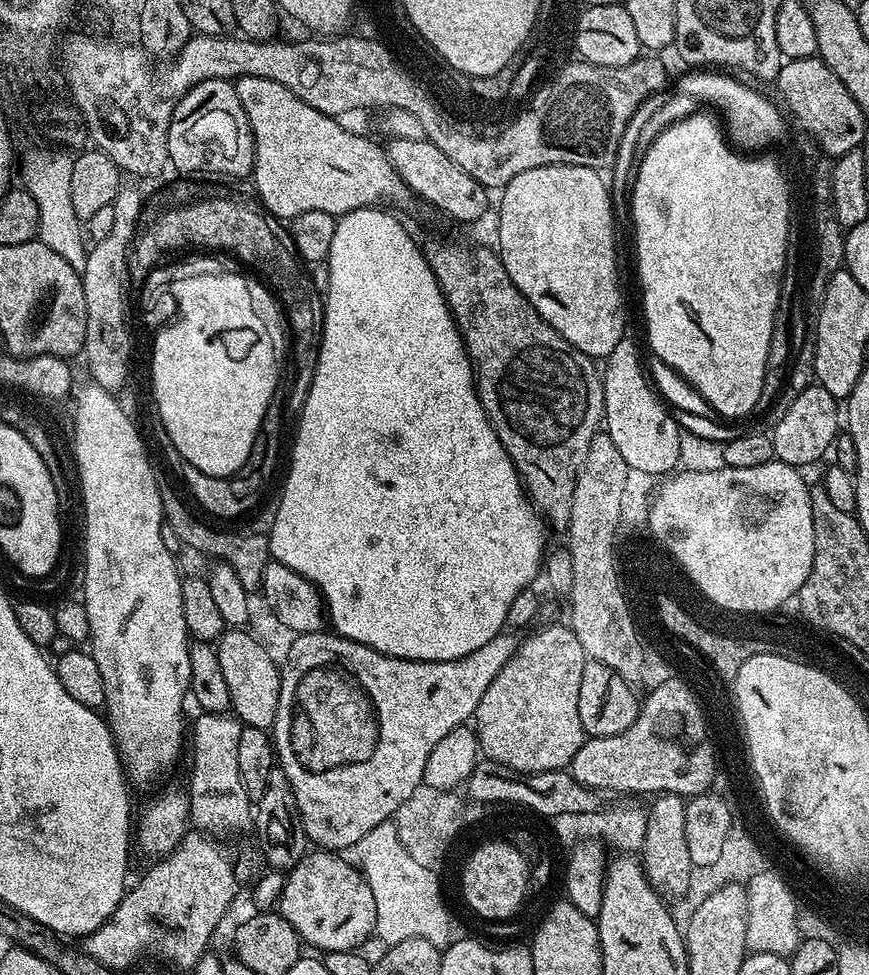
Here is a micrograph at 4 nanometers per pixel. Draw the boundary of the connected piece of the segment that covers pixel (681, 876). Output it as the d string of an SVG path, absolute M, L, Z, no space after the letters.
M671 794L657 795L655 800L652 810L648 816L646 814L646 823L642 828L644 872L661 897L684 896L692 888L692 872L694 873L690 849L686 843L686 810L684 809L686 800L683 796Z

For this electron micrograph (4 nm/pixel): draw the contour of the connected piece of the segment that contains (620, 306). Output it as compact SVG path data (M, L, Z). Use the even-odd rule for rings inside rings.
M569 164L538 166L534 170L526 170L522 174L518 174L518 178L505 184L499 193L501 196L498 255L506 266L506 274L510 274L510 282L514 282L514 286L518 286L518 290L528 299L530 306L534 306L534 310L538 310L540 317L550 326L554 326L554 330L558 330L558 334L562 334L562 338L566 338L566 342L570 342L570 346L582 350L582 354L593 358L608 357L610 350L614 350L614 346L618 346L618 342L625 339L626 336L626 332L624 332L624 296L620 293L620 276L616 273L616 232L612 229L612 200L608 197L608 188L600 176L603 175L597 169L586 166L570 166Z

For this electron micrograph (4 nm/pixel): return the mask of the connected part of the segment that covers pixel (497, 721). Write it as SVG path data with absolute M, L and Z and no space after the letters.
M563 623L540 628L533 636L525 635L506 666L498 670L498 678L486 686L486 694L482 694L482 702L478 702L476 707L474 731L480 739L481 753L491 763L516 774L567 769L586 739L582 718L578 718L578 686L582 686L585 659L581 642Z

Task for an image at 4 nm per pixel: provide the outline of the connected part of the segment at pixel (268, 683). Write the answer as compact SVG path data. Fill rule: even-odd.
M240 626L229 627L215 641L214 647L222 675L226 677L226 687L230 689L231 711L236 719L249 728L271 729L278 714L281 665L270 658L251 631Z

